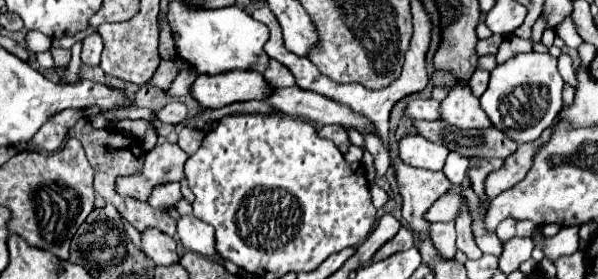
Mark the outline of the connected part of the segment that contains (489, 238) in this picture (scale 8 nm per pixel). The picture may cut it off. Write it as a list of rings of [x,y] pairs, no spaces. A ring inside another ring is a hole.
[[[485,205],[481,207],[481,215],[479,219],[473,221],[473,233],[475,233],[475,243],[483,253],[491,253],[495,257],[499,257],[503,253],[503,243],[497,239],[497,235],[489,235],[483,227],[483,217],[485,217]]]

